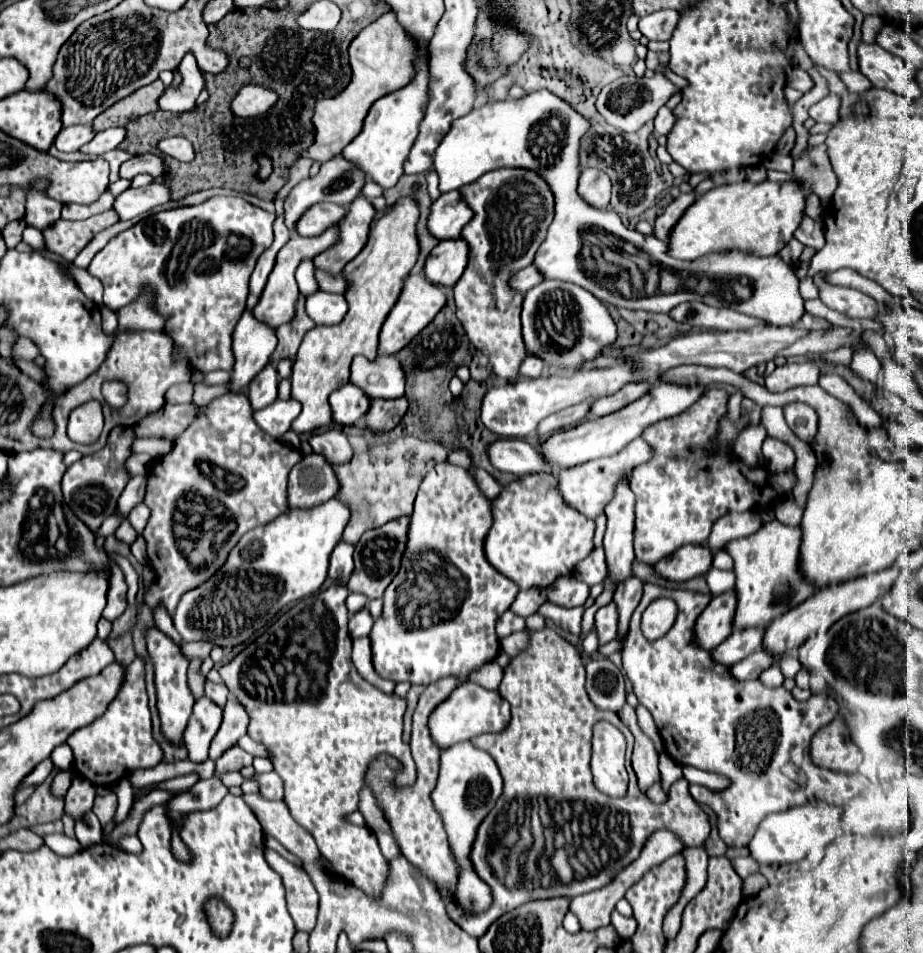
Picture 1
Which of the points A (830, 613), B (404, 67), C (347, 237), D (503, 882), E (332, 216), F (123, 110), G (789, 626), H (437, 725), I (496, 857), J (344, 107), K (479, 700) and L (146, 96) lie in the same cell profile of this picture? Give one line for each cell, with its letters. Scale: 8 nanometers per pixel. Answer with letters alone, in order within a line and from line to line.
A G
B J
C
D I
E
F L
H K

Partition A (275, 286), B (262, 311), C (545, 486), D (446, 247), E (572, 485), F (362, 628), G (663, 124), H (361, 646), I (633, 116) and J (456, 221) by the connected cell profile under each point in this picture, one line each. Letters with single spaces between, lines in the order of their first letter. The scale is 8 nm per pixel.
A B
C
D
E
F
G
H
I
J

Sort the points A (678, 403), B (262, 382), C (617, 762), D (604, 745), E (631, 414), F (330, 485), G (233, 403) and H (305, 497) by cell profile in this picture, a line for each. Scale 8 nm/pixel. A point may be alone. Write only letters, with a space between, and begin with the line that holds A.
A E
B
C D
F H
G

